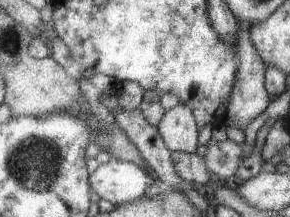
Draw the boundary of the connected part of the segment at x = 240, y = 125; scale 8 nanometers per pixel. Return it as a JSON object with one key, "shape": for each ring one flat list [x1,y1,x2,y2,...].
{"shape":[[238,21,238,23,241,25,239,43,237,43,237,45,239,45,239,71,237,71,235,91,233,91,233,95,231,95,226,123,240,130,244,130,247,129,261,113,267,111,270,95,267,93,266,88,267,64,263,61,259,49,255,47,255,43,253,43,251,37,249,37,249,29,252,29,252,27,247,21,245,21,245,23,243,23,243,21]]}

